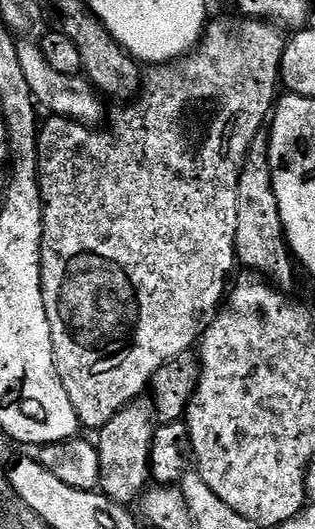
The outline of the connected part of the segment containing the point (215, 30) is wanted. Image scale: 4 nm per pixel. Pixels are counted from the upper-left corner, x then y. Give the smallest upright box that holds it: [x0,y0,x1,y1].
[37,17,287,429]

